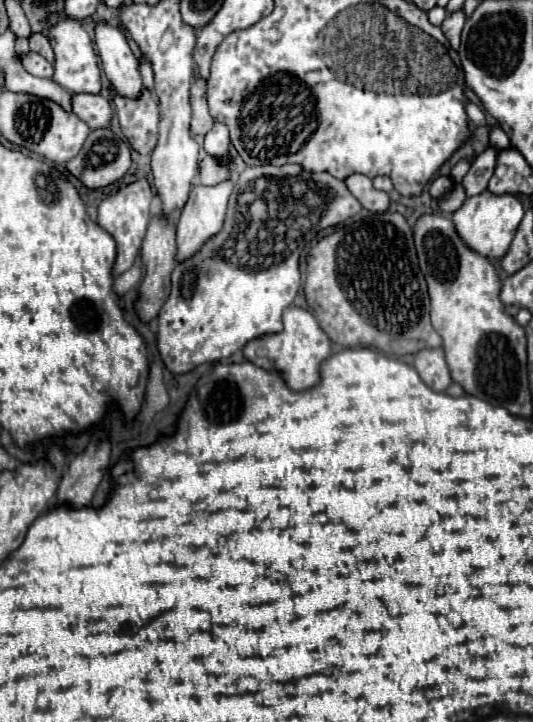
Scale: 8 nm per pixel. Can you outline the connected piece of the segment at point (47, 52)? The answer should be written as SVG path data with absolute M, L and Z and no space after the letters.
M44 34L30 36L30 52L36 52L36 54L44 56L48 62L52 62L52 46Z

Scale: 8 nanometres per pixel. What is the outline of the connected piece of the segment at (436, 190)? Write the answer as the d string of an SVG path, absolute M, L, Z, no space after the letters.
M438 176L436 180L430 182L428 194L430 194L432 198L442 198L442 196L448 194L452 188L454 188L454 182L452 182L450 176Z

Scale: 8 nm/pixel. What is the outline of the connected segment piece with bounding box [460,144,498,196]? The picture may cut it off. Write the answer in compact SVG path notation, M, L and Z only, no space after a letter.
M490 144L470 166L468 174L464 176L464 180L460 182L466 196L476 196L478 192L484 192L492 174L494 174L494 166L496 166L496 154L498 148L494 144Z

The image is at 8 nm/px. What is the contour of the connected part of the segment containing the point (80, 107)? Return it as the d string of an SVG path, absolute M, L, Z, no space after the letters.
M74 94L72 110L92 130L110 128L110 122L112 122L112 106L100 94L98 96L94 96L94 94Z

